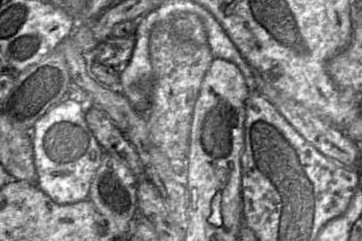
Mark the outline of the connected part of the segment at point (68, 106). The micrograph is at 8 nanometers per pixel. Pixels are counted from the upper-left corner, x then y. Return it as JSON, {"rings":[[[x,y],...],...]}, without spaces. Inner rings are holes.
{"rings":[[[65,98],[61,102],[53,106],[51,109],[49,109],[48,112],[45,113],[42,117],[40,117],[36,121],[30,132],[32,138],[33,152],[34,152],[34,165],[37,173],[36,184],[45,194],[47,194],[57,204],[71,204],[88,199],[92,179],[101,164],[102,157],[105,151],[102,148],[102,146],[99,144],[98,140],[96,139],[95,135],[93,134],[93,132],[91,131],[85,120],[86,109],[90,106],[92,105],[90,105],[89,103],[85,105],[75,100]]]}

